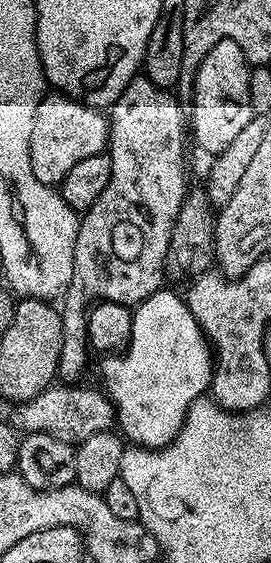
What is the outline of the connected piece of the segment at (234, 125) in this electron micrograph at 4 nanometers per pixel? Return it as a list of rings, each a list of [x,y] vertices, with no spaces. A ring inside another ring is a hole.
[[[236,38],[224,39],[203,57],[193,82],[193,113],[191,109],[191,139],[198,143],[209,157],[218,155],[231,145],[240,131],[253,119],[249,73],[251,64],[246,59],[240,42]]]

